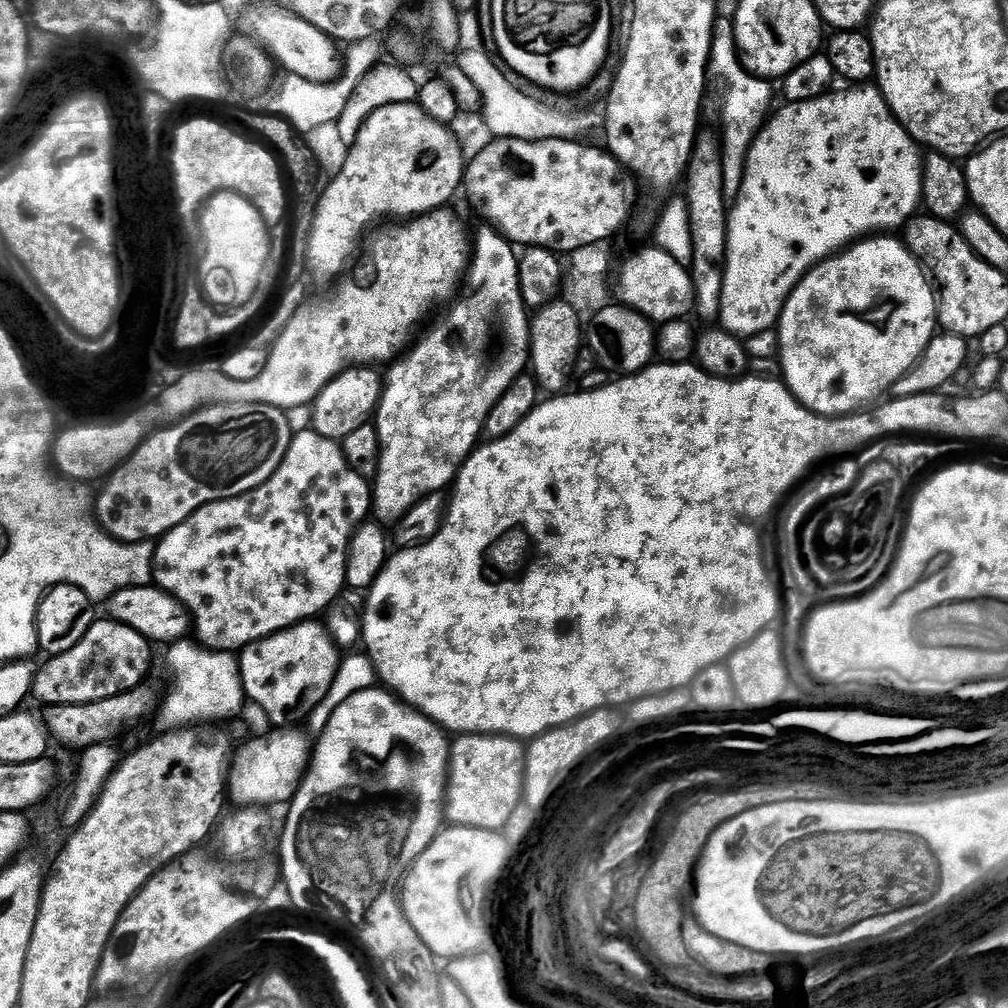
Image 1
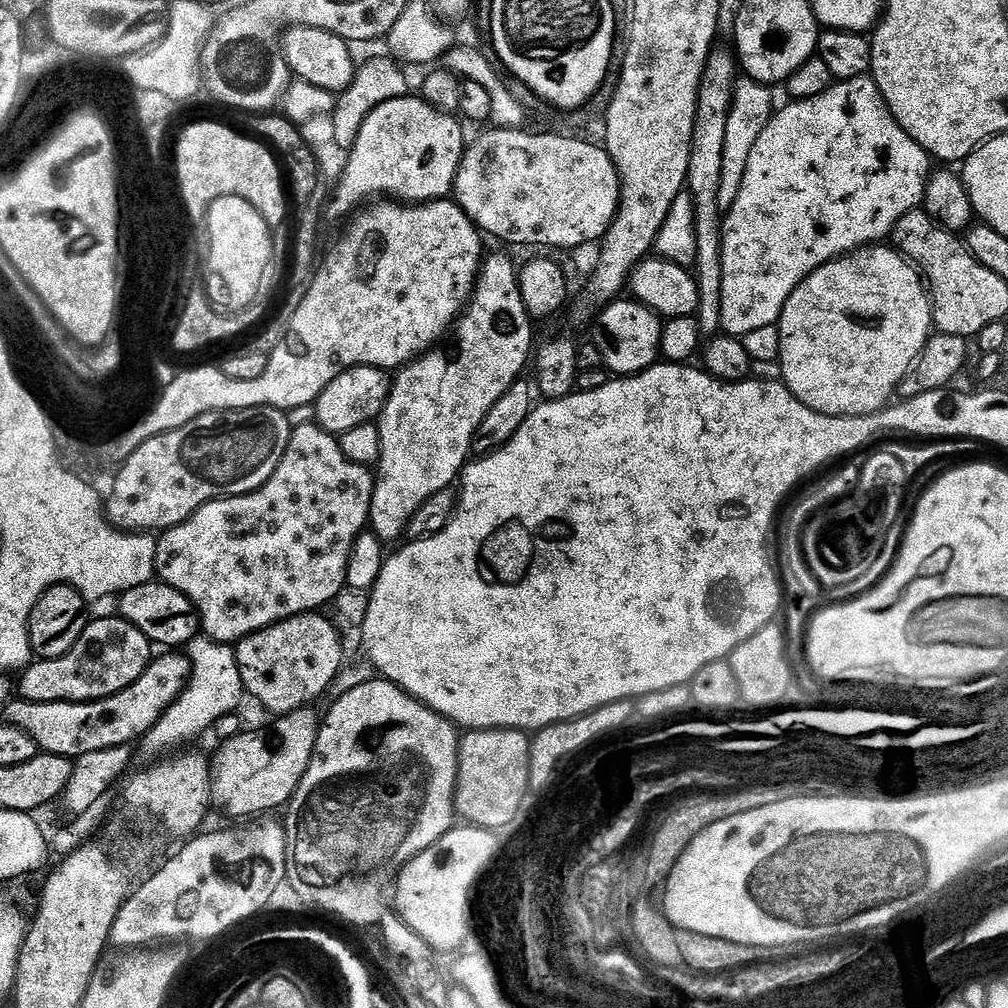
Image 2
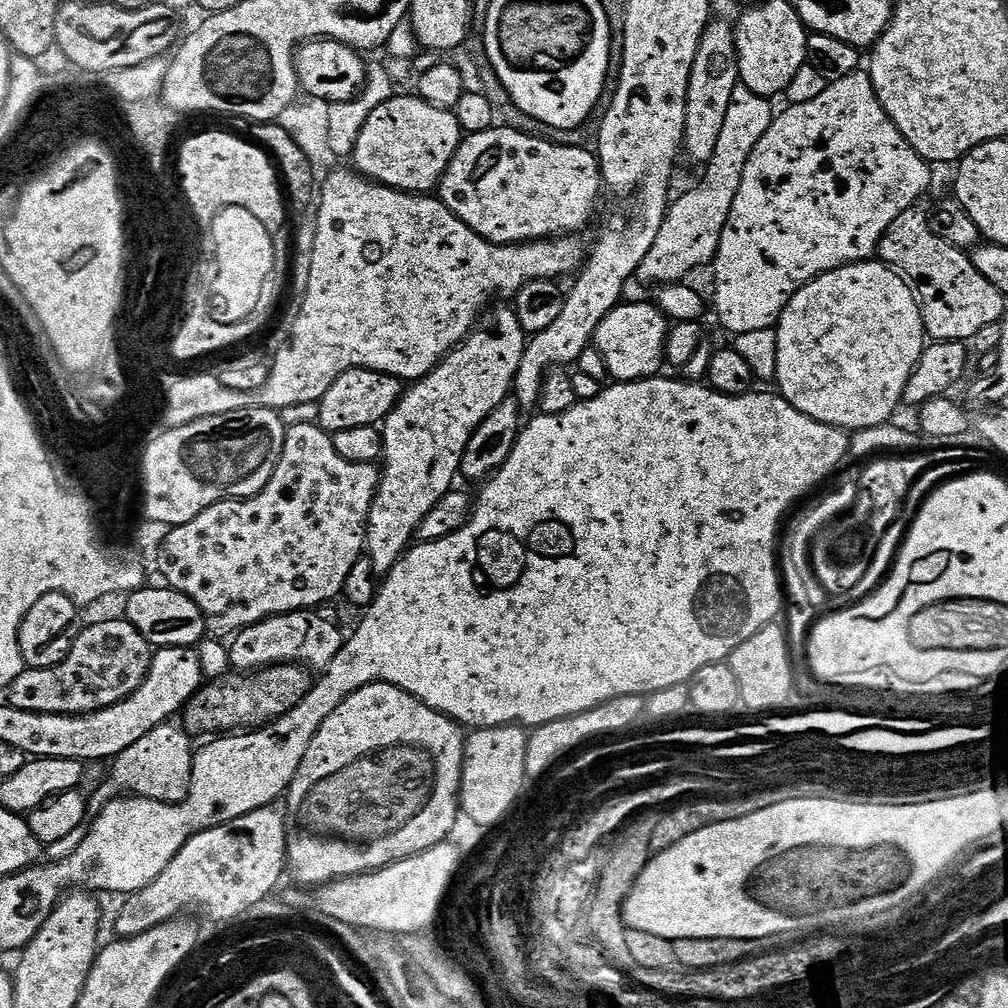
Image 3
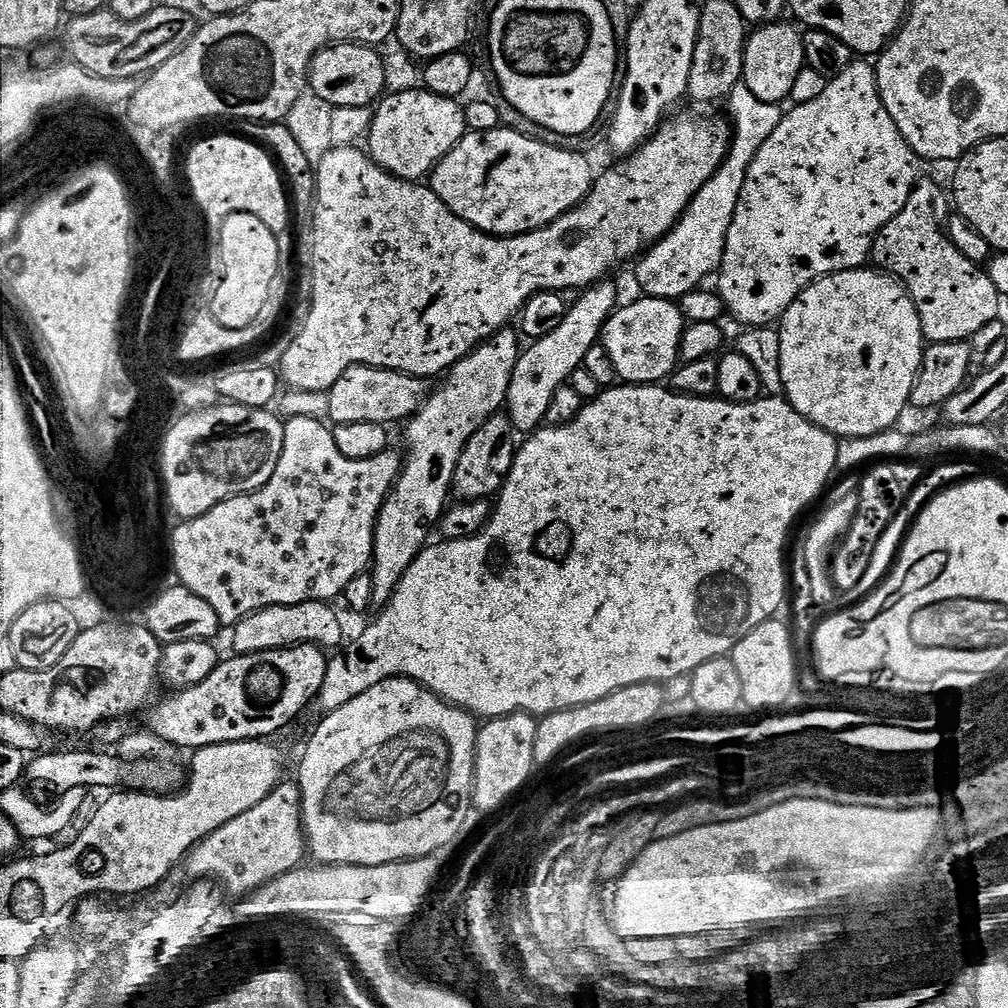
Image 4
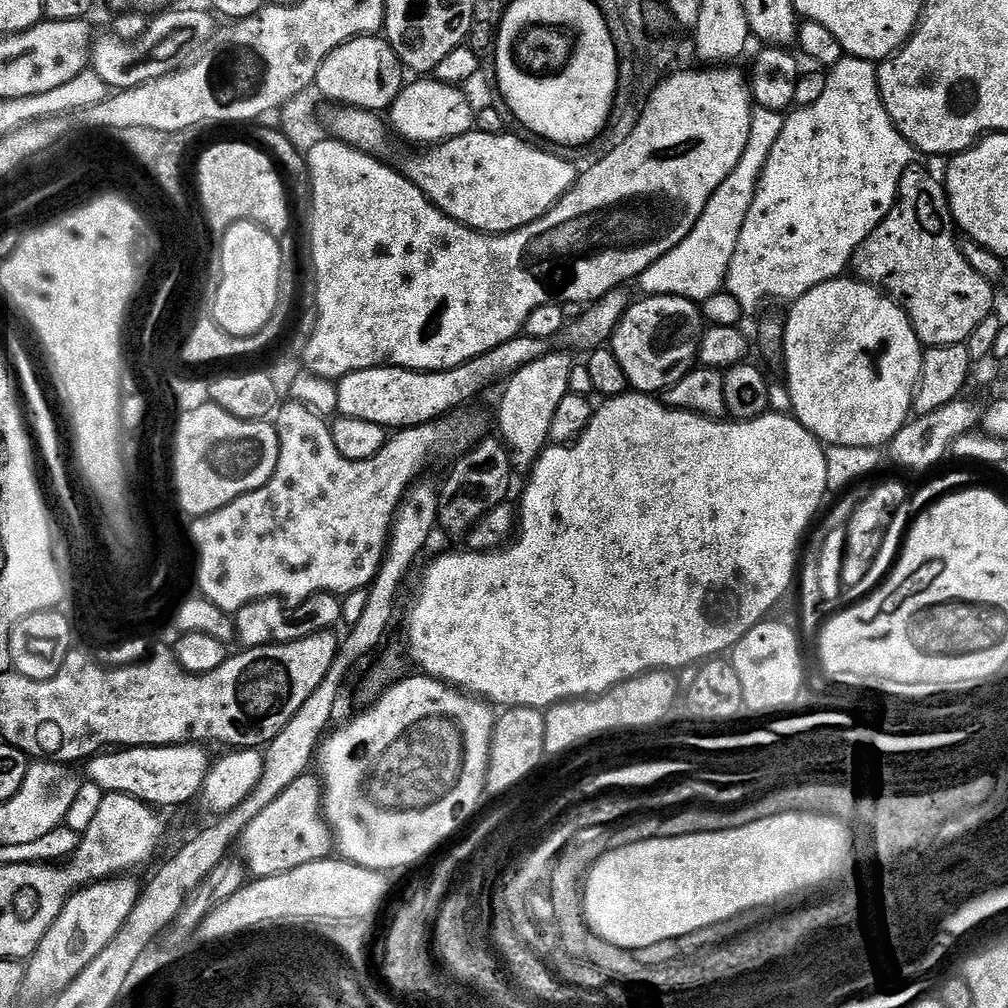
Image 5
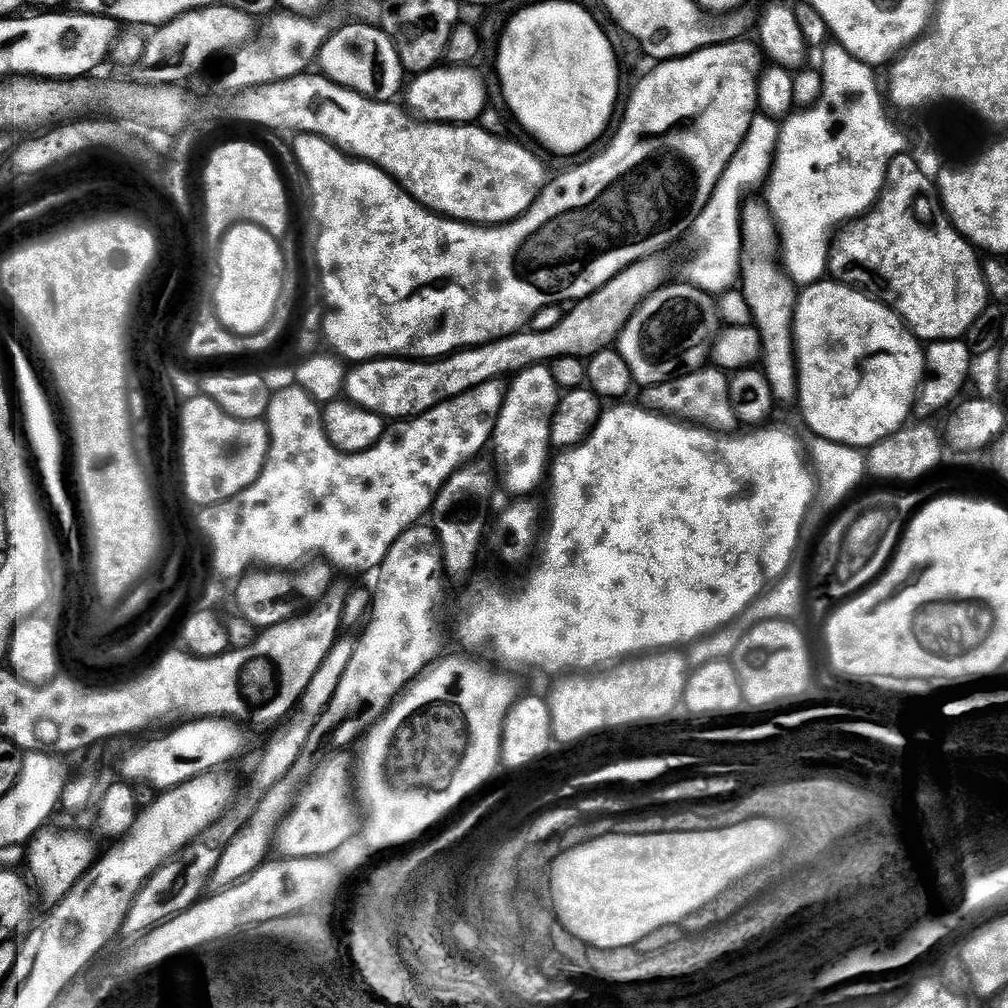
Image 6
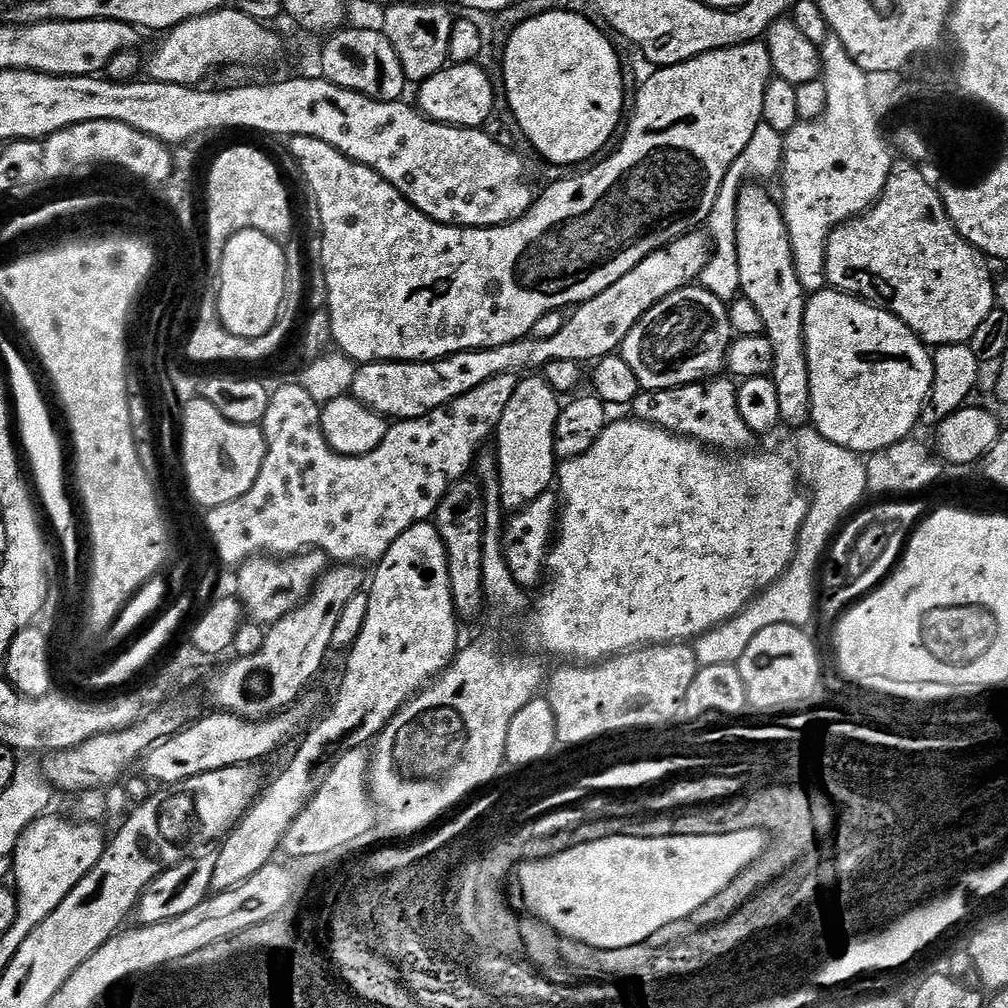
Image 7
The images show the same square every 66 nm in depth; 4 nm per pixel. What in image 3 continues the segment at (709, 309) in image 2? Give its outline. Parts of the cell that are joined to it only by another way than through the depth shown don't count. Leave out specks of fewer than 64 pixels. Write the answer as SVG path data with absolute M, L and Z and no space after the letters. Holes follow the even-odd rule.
M721 19L709 21L699 42L691 68L690 86L687 88L687 120L684 127L685 149L700 166L709 163L718 144L723 123L730 108L734 90L740 83L737 62L736 33L733 23Z

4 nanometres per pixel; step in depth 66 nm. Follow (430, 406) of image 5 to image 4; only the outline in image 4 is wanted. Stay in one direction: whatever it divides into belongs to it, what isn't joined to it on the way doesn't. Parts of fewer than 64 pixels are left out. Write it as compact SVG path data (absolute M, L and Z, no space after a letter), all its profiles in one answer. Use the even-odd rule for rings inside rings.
M356 364L348 368L327 391L330 410L328 420L333 425L350 422L370 422L393 426L401 420L407 422L420 409L430 395L429 381L405 372L395 372L389 368L371 368L368 364Z

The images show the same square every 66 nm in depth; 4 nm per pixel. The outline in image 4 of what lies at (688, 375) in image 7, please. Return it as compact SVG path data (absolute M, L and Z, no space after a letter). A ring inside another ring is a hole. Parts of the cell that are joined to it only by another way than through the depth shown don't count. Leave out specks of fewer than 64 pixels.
M653 296L617 307L604 324L602 345L609 352L617 377L624 384L654 384L667 381L681 363L680 343L684 341L686 319L681 305Z

